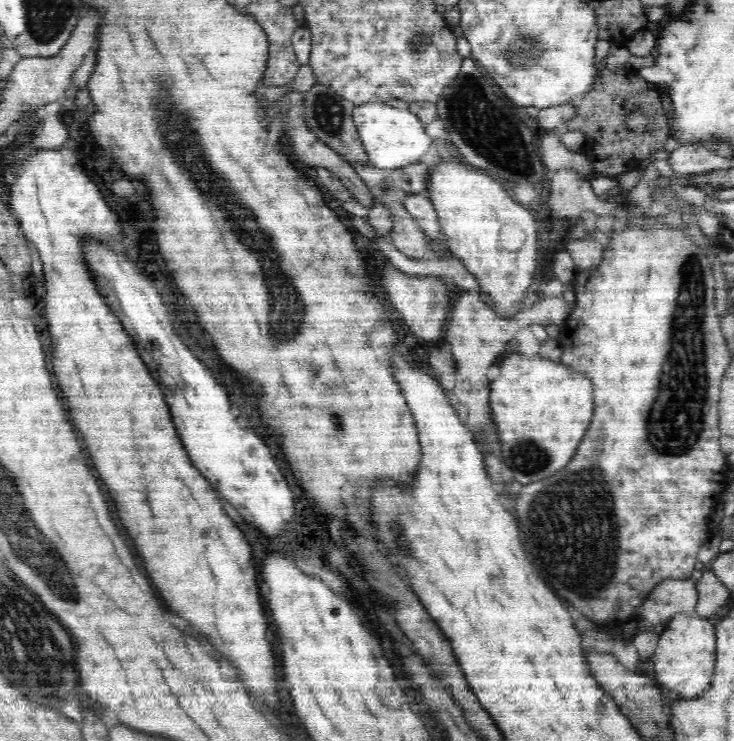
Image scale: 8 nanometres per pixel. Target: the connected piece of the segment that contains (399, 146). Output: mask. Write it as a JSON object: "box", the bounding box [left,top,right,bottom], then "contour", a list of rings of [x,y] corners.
{"box":[352,102,432,170],"contour":[[[387,102],[360,103],[355,105],[352,116],[368,160],[376,168],[393,170],[418,163],[432,144],[425,125],[408,109],[400,110]]]}

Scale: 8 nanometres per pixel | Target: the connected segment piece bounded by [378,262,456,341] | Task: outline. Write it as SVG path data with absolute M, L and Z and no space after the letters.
M390 262L382 268L380 278L382 288L386 288L386 296L390 296L390 304L410 332L420 340L439 339L446 330L446 316L450 312L450 294L456 284L450 279L438 279L434 276L410 276L396 268Z

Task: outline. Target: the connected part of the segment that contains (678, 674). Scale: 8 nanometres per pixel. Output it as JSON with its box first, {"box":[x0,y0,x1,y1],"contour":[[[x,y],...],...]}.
{"box":[652,615,716,699],"contour":[[[674,615],[668,620],[659,636],[652,660],[656,682],[663,690],[677,698],[692,699],[711,685],[716,656],[715,626],[707,617],[697,615]]]}

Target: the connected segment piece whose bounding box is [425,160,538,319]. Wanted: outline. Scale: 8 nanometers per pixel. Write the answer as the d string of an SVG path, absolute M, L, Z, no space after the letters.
M441 160L431 166L427 178L427 188L425 194L436 209L438 215L440 232L446 239L449 250L459 262L462 262L466 270L474 275L474 280L478 283L478 288L483 296L490 302L491 310L501 318L515 318L520 314L520 300L526 296L526 288L532 282L534 268L536 268L536 220L532 212L524 205L513 198L511 190L478 172L478 170L468 170L460 162Z

